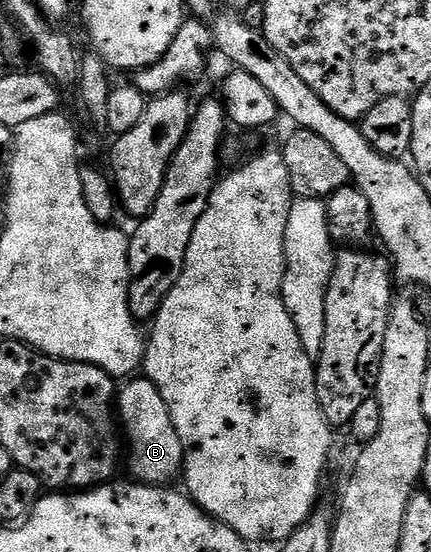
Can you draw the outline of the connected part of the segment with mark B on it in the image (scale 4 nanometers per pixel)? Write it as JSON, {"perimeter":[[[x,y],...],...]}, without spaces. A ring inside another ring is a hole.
{"perimeter":[[[131,379],[117,393],[117,417],[121,422],[125,441],[131,444],[131,473],[136,482],[144,485],[160,487],[171,483],[180,476],[183,467],[183,444],[173,427],[173,419],[169,407],[165,407],[165,399],[161,399],[161,391],[153,382]]]}

